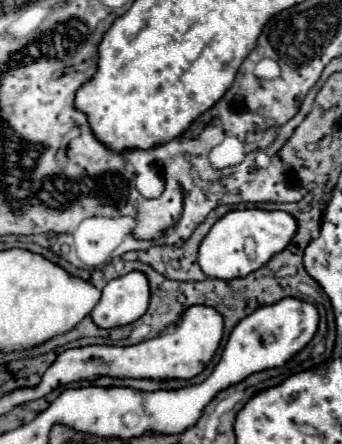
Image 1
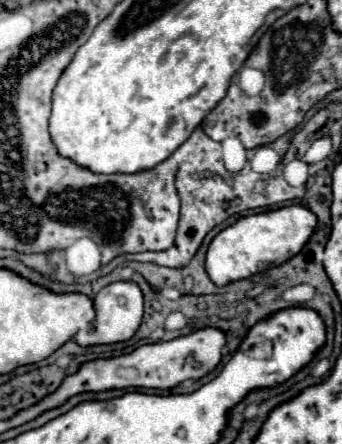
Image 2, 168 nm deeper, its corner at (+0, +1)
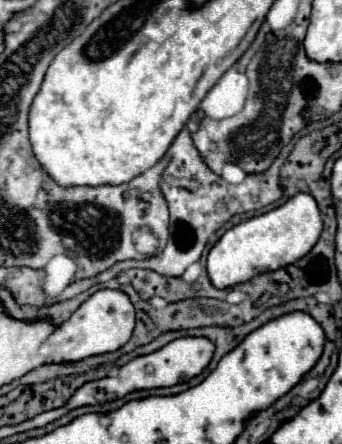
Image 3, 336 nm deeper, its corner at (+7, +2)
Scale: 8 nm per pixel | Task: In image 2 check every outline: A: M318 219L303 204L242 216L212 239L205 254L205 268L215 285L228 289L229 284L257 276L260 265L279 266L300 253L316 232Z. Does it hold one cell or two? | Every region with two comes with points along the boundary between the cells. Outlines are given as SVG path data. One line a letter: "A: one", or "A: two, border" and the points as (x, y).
A: one

